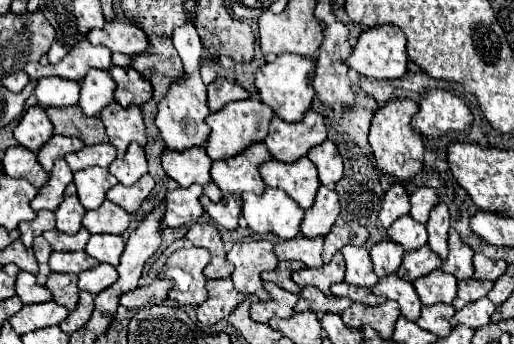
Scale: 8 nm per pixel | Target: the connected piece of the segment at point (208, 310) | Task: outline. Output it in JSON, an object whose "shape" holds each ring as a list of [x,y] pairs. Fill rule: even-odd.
{"shape":[[[208,279],[206,283],[208,299],[196,309],[198,321],[202,325],[214,325],[220,319],[226,319],[230,311],[240,305],[244,299],[254,301],[256,297],[246,297],[244,293],[236,291],[234,283],[228,279]]]}

